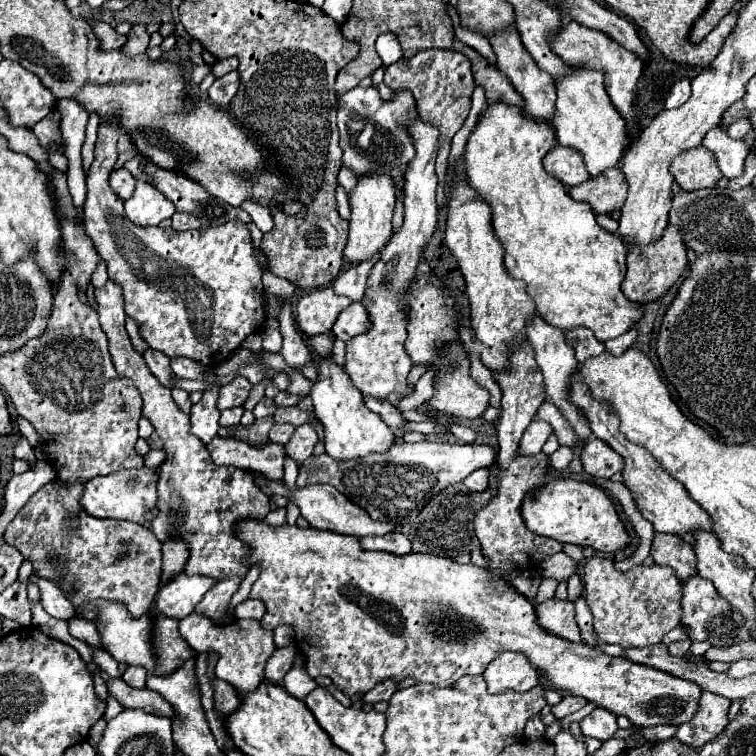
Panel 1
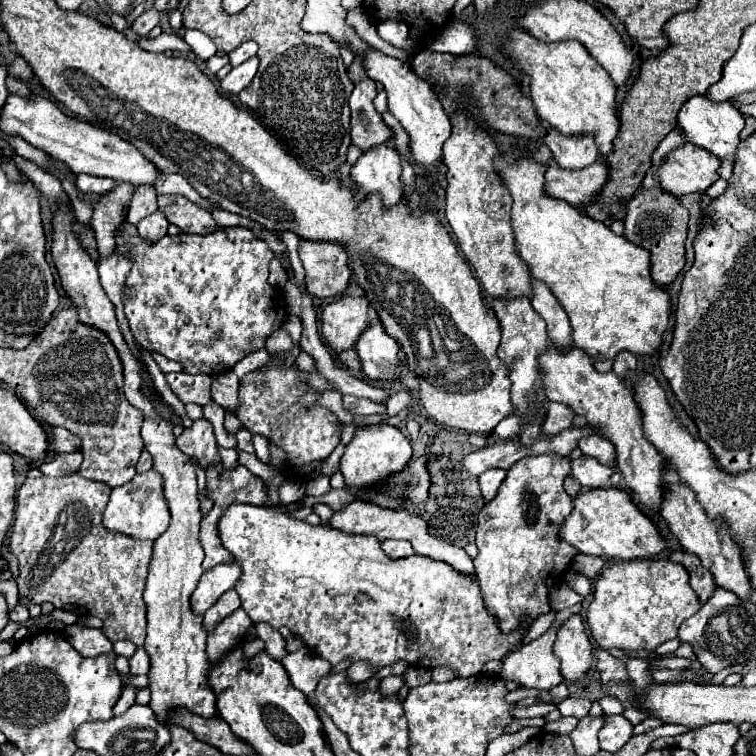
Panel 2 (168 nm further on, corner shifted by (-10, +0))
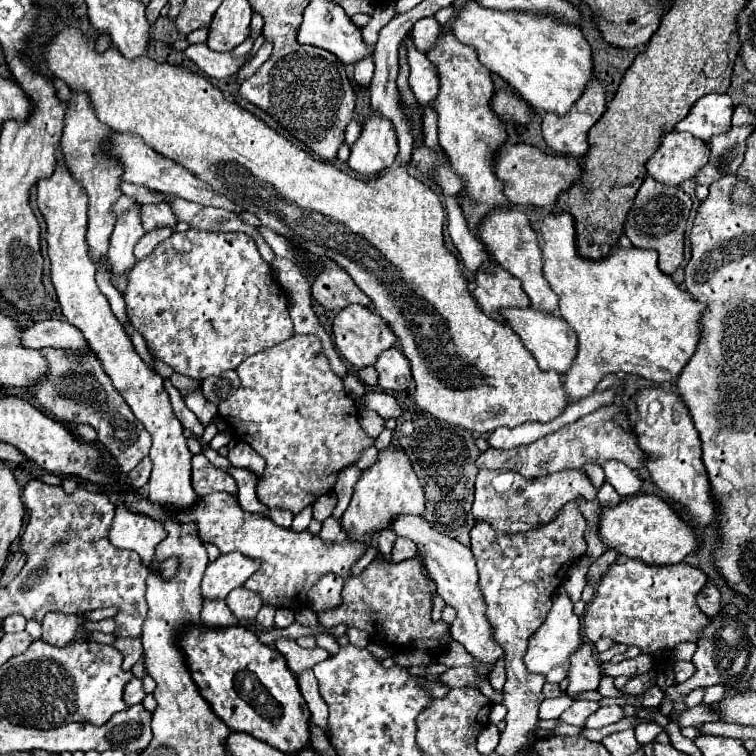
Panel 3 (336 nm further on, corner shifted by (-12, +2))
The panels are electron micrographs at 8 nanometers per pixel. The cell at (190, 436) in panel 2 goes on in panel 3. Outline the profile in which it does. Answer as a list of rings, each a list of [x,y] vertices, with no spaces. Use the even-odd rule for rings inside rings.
[[[204,453],[192,457],[192,487],[198,495],[206,495],[210,491],[226,491],[228,495],[238,493],[232,475],[216,469]]]

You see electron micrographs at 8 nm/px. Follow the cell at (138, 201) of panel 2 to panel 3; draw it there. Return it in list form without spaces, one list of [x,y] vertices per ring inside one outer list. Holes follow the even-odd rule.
[[[156,203],[156,205],[142,207],[142,225],[146,231],[158,229],[158,227],[174,229],[176,223],[178,223],[178,219],[172,213],[172,207],[168,203]]]

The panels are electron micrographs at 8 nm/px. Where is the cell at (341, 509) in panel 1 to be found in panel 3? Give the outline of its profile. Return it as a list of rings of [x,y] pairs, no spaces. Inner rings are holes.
[[[406,515],[406,517],[396,517],[396,521],[392,523],[392,531],[400,537],[408,537],[412,539],[418,549],[424,555],[424,565],[430,573],[430,577],[436,583],[436,593],[458,611],[458,617],[454,619],[454,623],[450,625],[450,633],[452,639],[462,643],[468,653],[474,657],[474,661],[494,669],[496,663],[504,657],[502,647],[498,645],[498,641],[494,639],[492,633],[492,625],[486,617],[486,609],[484,609],[484,597],[478,589],[478,571],[476,571],[476,559],[470,551],[470,547],[460,545],[458,541],[454,541],[448,535],[442,535],[434,529],[430,529],[430,525],[426,523],[424,517],[416,517],[416,515]]]

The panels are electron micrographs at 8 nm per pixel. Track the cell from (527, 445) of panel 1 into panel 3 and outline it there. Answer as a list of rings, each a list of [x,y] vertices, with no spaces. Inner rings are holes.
[[[548,213],[540,223],[532,225],[544,239],[544,277],[550,283],[552,291],[558,295],[560,315],[574,327],[578,335],[578,353],[574,357],[572,367],[566,373],[564,389],[572,401],[580,401],[588,397],[594,387],[606,377],[616,373],[632,373],[644,377],[652,383],[666,385],[674,383],[690,361],[700,343],[700,319],[704,315],[706,305],[698,303],[690,297],[690,293],[682,291],[670,275],[658,269],[658,253],[646,249],[620,249],[614,247],[610,257],[600,261],[588,261],[576,257],[574,245],[574,219],[568,213],[552,215]]]

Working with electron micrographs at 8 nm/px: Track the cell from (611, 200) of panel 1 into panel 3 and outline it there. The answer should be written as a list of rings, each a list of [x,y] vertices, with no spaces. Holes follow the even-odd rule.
[[[504,143],[494,157],[494,173],[504,183],[504,195],[512,205],[532,209],[552,209],[556,197],[566,191],[582,173],[578,159],[566,159],[562,155],[546,155],[538,147],[526,143]]]

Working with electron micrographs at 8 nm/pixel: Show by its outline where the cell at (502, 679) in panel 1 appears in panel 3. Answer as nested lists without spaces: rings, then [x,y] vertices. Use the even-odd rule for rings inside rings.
[[[560,587],[552,595],[552,609],[550,609],[544,625],[530,637],[528,651],[524,655],[526,669],[530,673],[542,673],[546,677],[546,681],[550,681],[550,683],[560,683],[568,675],[568,669],[570,669],[568,655],[572,655],[576,649],[580,649],[580,645],[582,645],[580,619],[572,611],[572,601],[570,601],[566,589]]]

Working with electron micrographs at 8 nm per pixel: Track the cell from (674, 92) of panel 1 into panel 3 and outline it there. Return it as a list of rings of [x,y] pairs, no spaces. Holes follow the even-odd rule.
[[[704,95],[674,129],[708,141],[712,135],[726,133],[732,127],[732,113],[734,105],[728,95]]]

